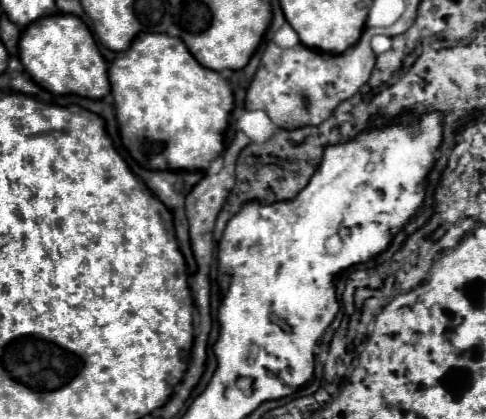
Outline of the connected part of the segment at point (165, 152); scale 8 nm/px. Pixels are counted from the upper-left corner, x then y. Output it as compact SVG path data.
M166 33L136 35L134 43L126 51L119 53L110 64L108 76L112 83L112 97L122 143L144 169L204 171L208 169L212 159L222 155L224 131L228 127L228 117L234 109L230 83L218 71L202 67L190 55L180 37L170 37Z

